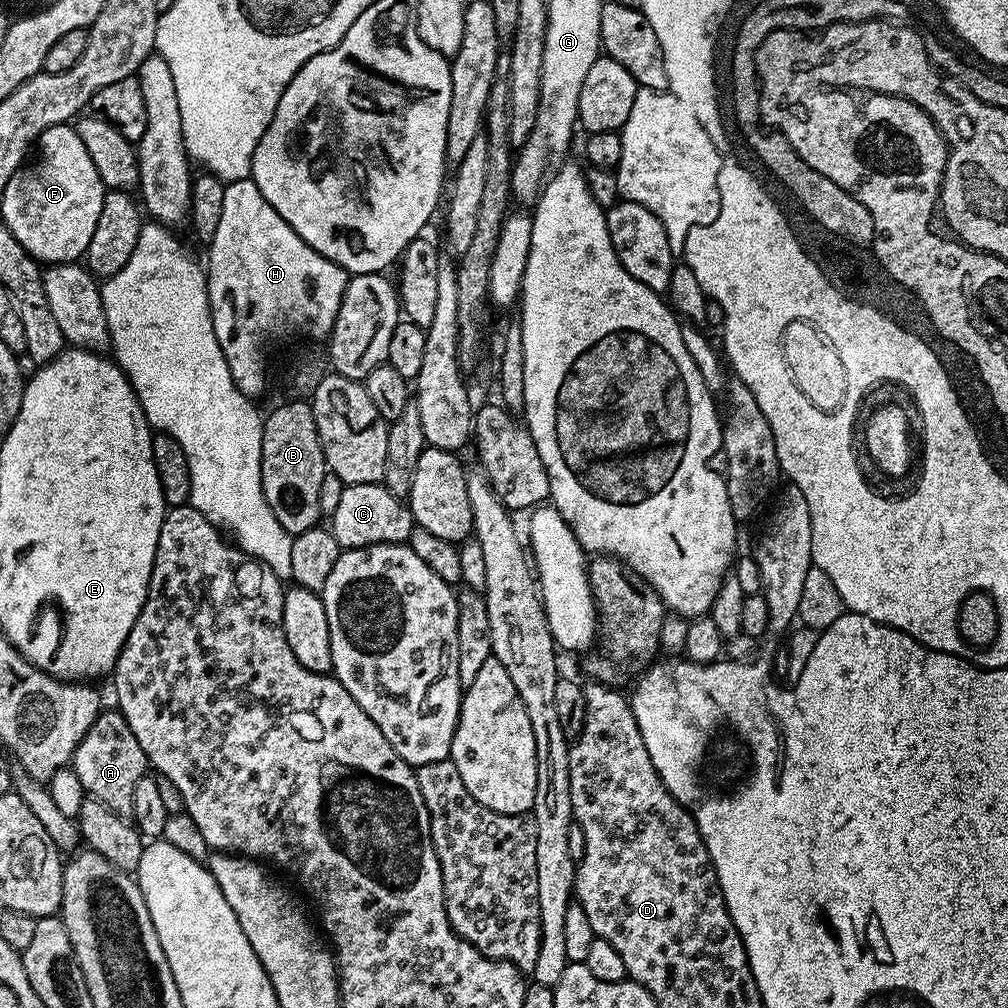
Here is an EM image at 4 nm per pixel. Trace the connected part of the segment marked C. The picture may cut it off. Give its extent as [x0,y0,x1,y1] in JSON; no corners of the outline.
[330,482,413,549]

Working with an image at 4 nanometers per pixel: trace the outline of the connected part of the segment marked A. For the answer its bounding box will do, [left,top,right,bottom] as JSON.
[70,710,150,818]

